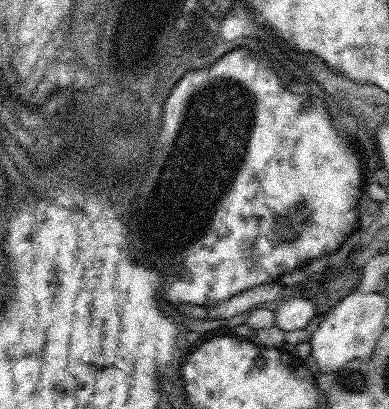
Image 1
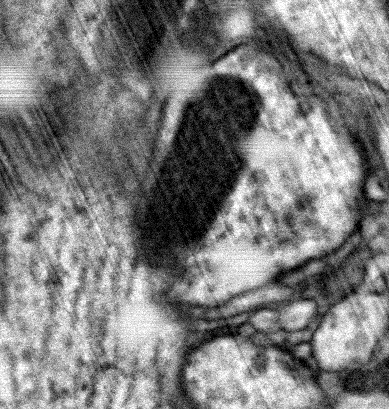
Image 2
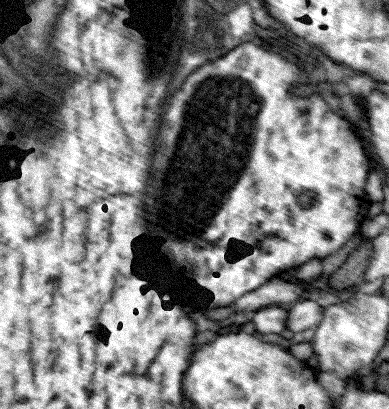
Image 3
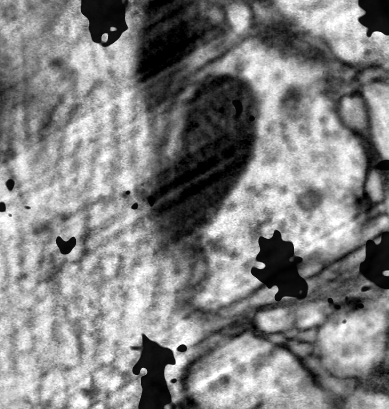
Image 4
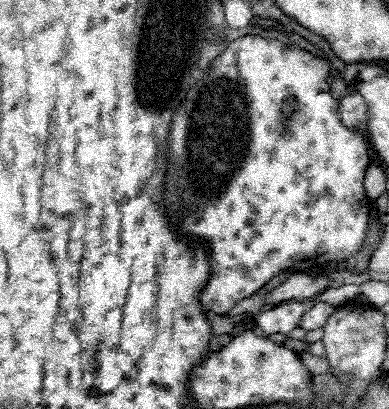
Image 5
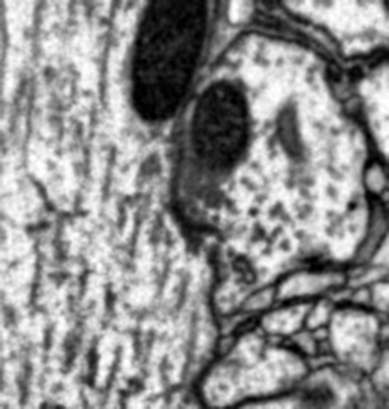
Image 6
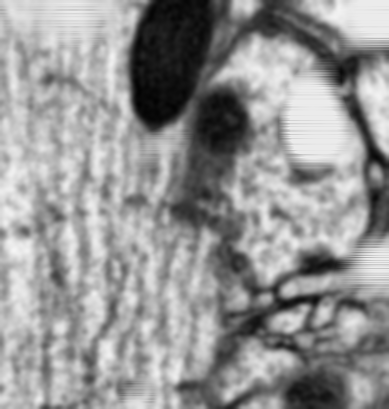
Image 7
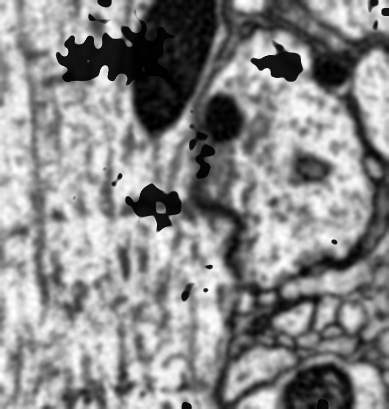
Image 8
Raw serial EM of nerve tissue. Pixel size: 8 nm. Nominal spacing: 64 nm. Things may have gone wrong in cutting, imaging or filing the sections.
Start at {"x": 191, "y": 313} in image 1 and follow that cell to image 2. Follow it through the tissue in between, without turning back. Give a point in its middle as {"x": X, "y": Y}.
{"x": 203, "y": 313}

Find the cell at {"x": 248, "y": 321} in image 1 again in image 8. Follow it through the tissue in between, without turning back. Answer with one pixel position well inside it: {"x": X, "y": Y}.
{"x": 296, "y": 321}

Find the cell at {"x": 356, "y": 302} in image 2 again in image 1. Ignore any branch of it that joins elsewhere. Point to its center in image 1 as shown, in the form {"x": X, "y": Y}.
{"x": 349, "y": 332}

